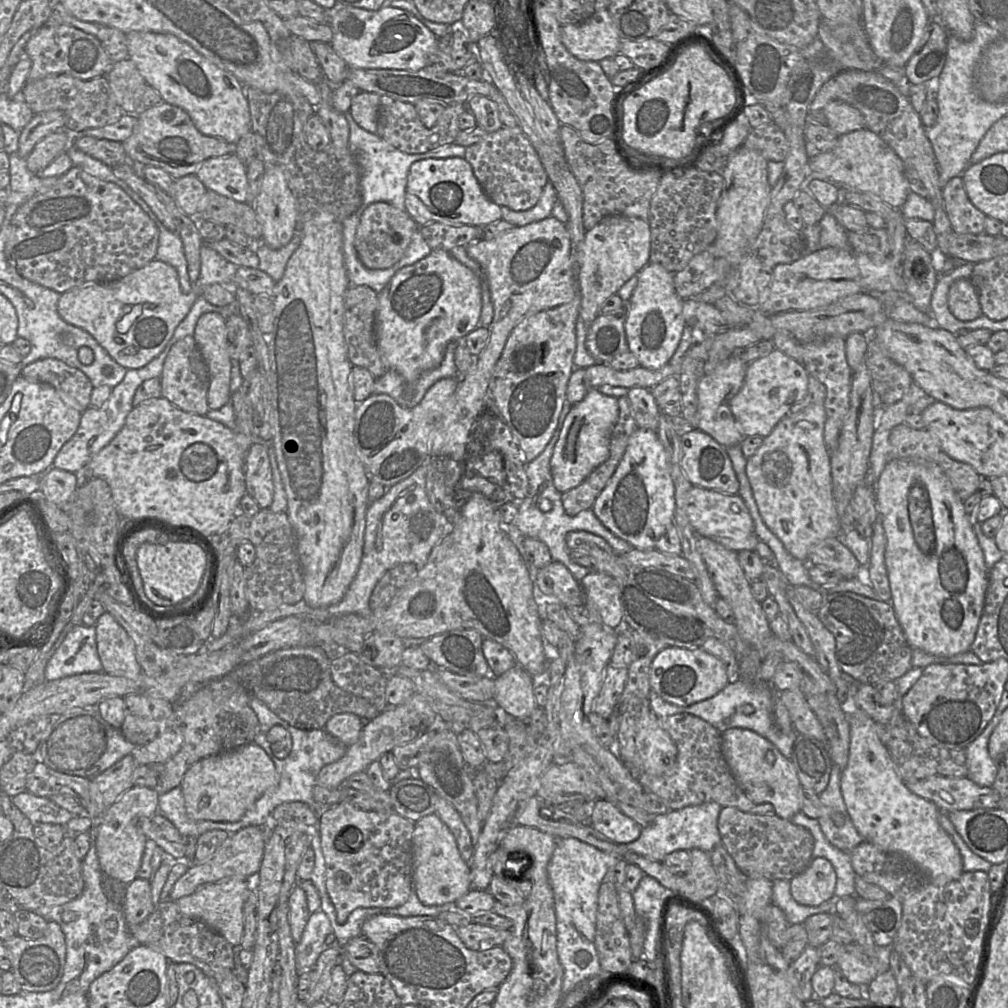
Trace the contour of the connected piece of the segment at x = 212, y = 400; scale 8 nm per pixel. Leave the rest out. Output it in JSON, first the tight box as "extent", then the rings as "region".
{"extent":[193,312,231,410],"region":[[[217,312],[202,314],[193,338],[208,366],[210,383],[207,393],[209,410],[221,408],[230,401],[231,358],[226,339],[226,318]]]}

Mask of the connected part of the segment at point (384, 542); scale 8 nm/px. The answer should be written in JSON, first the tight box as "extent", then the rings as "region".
{"extent":[203,461,450,651],"region":[[[427,461],[406,479],[387,487],[383,497],[370,502],[366,511],[361,563],[356,576],[340,601],[322,608],[311,608],[302,599],[293,605],[281,605],[261,612],[251,612],[244,617],[239,627],[228,627],[226,633],[218,639],[205,641],[203,651],[220,650],[276,620],[292,615],[311,621],[329,621],[347,614],[369,615],[372,612],[369,607],[371,593],[383,575],[389,569],[402,563],[413,563],[419,568],[423,567],[432,549],[444,537],[447,523],[450,521],[437,512],[428,499],[425,489],[428,471],[429,462]]]}

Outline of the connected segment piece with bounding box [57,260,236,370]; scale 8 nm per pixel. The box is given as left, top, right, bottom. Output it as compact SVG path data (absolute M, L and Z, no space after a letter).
M153 260L124 277L62 293L57 310L67 323L91 334L116 363L130 370L147 365L161 353L198 297L215 306L226 306L236 300L236 294L221 284L184 293L175 267Z

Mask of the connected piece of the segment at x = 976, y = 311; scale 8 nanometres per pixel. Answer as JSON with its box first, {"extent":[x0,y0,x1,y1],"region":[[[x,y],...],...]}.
{"extent":[947,279,982,321],"region":[[[969,279],[954,283],[947,300],[949,311],[960,321],[973,321],[982,315],[978,292]]]}

